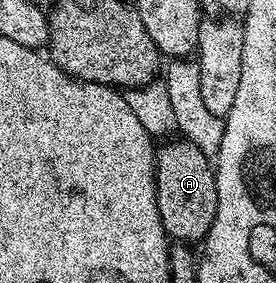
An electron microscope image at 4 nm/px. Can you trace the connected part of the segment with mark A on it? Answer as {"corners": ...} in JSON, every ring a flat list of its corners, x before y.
{"corners":[[176,138,168,139,168,144,160,143,155,153,155,193,157,194,157,210,161,214,163,228,172,241,182,242,187,246,198,245,209,234,209,226,213,226,213,214,217,214,217,182,212,161,193,142]]}

